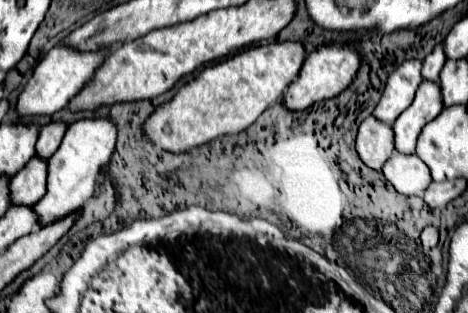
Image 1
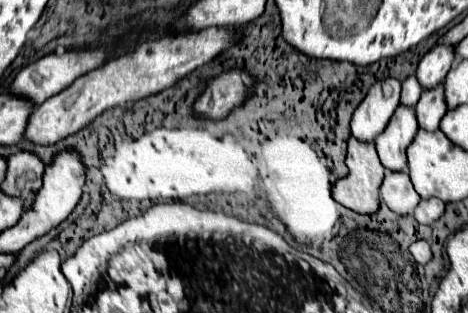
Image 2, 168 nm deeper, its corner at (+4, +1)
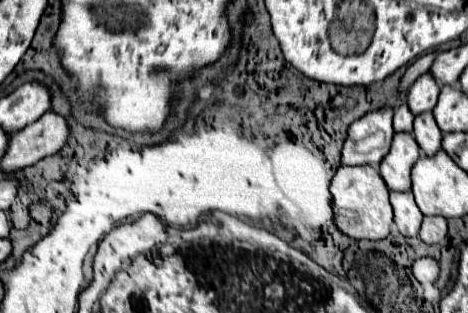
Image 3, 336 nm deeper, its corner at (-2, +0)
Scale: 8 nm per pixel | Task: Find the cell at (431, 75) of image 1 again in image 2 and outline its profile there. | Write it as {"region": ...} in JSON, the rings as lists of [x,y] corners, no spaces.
{"region":[[[414,73],[408,79],[404,79],[404,83],[402,83],[402,99],[400,99],[400,103],[416,105],[420,95],[422,95],[422,87],[420,87],[420,83],[416,79],[416,73]]]}

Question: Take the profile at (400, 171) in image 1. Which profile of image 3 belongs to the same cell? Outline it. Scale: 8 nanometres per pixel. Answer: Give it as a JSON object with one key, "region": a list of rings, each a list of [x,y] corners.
{"region":[[[390,192],[390,204],[394,206],[394,222],[402,236],[418,236],[422,224],[422,212],[418,210],[412,192]]]}

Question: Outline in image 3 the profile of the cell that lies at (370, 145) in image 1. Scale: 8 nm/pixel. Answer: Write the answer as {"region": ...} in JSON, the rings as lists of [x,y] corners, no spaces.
{"region":[[[342,166],[330,184],[332,210],[336,228],[352,240],[384,240],[392,228],[392,206],[388,202],[388,188],[378,170],[372,166]]]}

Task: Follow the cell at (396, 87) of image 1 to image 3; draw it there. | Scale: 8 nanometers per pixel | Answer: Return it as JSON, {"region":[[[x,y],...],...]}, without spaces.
{"region":[[[392,108],[368,112],[348,128],[348,138],[342,148],[342,166],[380,166],[390,150],[394,136],[392,130]]]}

